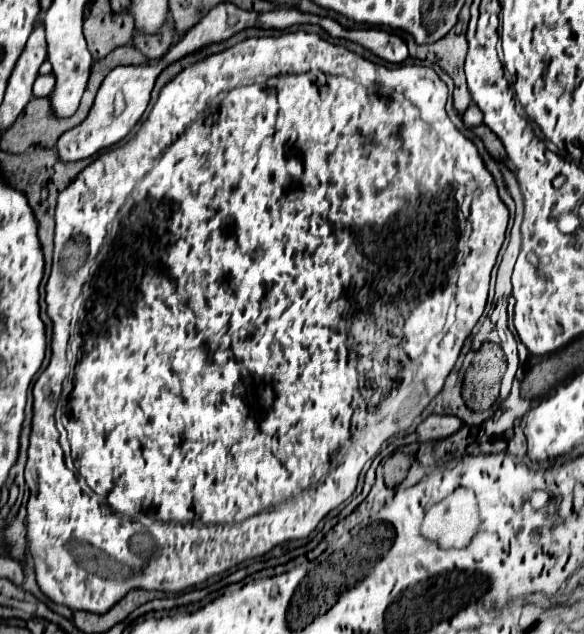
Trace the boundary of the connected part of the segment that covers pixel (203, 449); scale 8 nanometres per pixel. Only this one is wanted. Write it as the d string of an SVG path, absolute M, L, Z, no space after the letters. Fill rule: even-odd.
M286 33L280 37L262 37L262 39L246 39L218 55L210 55L208 59L186 67L180 75L174 77L174 81L170 81L162 91L160 97L152 109L152 113L148 115L148 119L142 123L142 127L136 133L136 139L130 139L126 145L108 151L106 155L98 157L98 161L94 161L92 165L86 167L86 171L82 171L76 181L64 189L58 197L58 205L56 205L56 235L54 235L54 265L52 265L52 273L46 285L46 313L54 323L54 335L52 335L52 359L50 365L42 371L42 375L38 377L38 381L34 383L34 417L32 417L32 431L30 431L30 447L28 447L28 463L26 463L26 485L30 487L30 499L28 499L27 517L26 517L26 538L28 546L28 554L31 559L34 559L34 567L36 567L36 577L38 577L38 585L42 589L42 593L46 593L54 603L58 605L66 605L70 609L76 611L90 611L90 613L106 613L110 611L110 607L114 607L122 597L128 595L128 591L132 589L150 589L150 591L164 591L164 593L178 593L191 589L199 584L206 582L210 577L224 573L226 569L240 565L246 559L254 559L254 557L262 557L266 555L272 547L284 543L284 541L292 541L292 539L304 539L308 537L318 523L332 511L336 509L340 503L344 503L354 491L356 491L356 483L358 483L358 475L362 471L362 467L366 465L366 461L370 461L382 447L382 443L386 439L390 439L392 435L406 431L412 421L424 411L424 407L434 399L436 393L440 393L448 373L452 371L460 349L464 345L464 339L470 335L470 331L474 329L476 321L480 319L480 315L484 313L486 307L486 299L488 299L488 283L490 283L490 271L496 263L498 251L504 243L504 235L506 235L506 227L508 227L508 209L502 201L498 201L498 191L494 185L492 175L486 171L482 159L478 153L477 147L472 141L468 141L456 126L448 119L446 115L446 95L448 89L446 85L440 81L440 77L430 69L430 67L416 67L416 65L406 65L404 69L386 69L382 65L376 65L360 55L354 55L352 51L348 51L342 45L334 45L328 43L324 39L320 39L314 33ZM464 205L468 207L469 215L466 217L472 233L466 241L468 249L472 249L472 253L468 251L466 259L462 261L460 269L458 269L458 281L456 281L456 293L444 293L448 291L448 265L452 261L452 265L456 265L456 245L458 239L462 235L462 227L458 227L458 215L462 211ZM100 237L104 237L102 249L100 253L94 257L92 261L92 275L88 279L88 289L90 291L82 291L72 315L72 321L68 317L68 305L72 305L72 281L68 281L68 277L80 277L80 267L84 267L84 261L88 259L88 241L96 243L100 241ZM476 261L482 261L486 265L480 265ZM450 301L456 301L456 313L454 313L454 321L452 325L446 325L446 315L448 315L448 307ZM70 345L70 363L72 363L72 377L68 379L64 391L68 393L68 423L64 425L64 429L68 431L68 441L70 441L70 449L72 449L72 461L78 469L78 473L84 477L88 489L92 491L90 497L84 489L84 483L78 479L78 475L74 475L70 469L66 469L64 463L64 453L62 447L58 443L58 429L56 429L56 421L54 421L54 409L56 409L56 401L60 397L62 391L62 381L66 377L66 351Z

